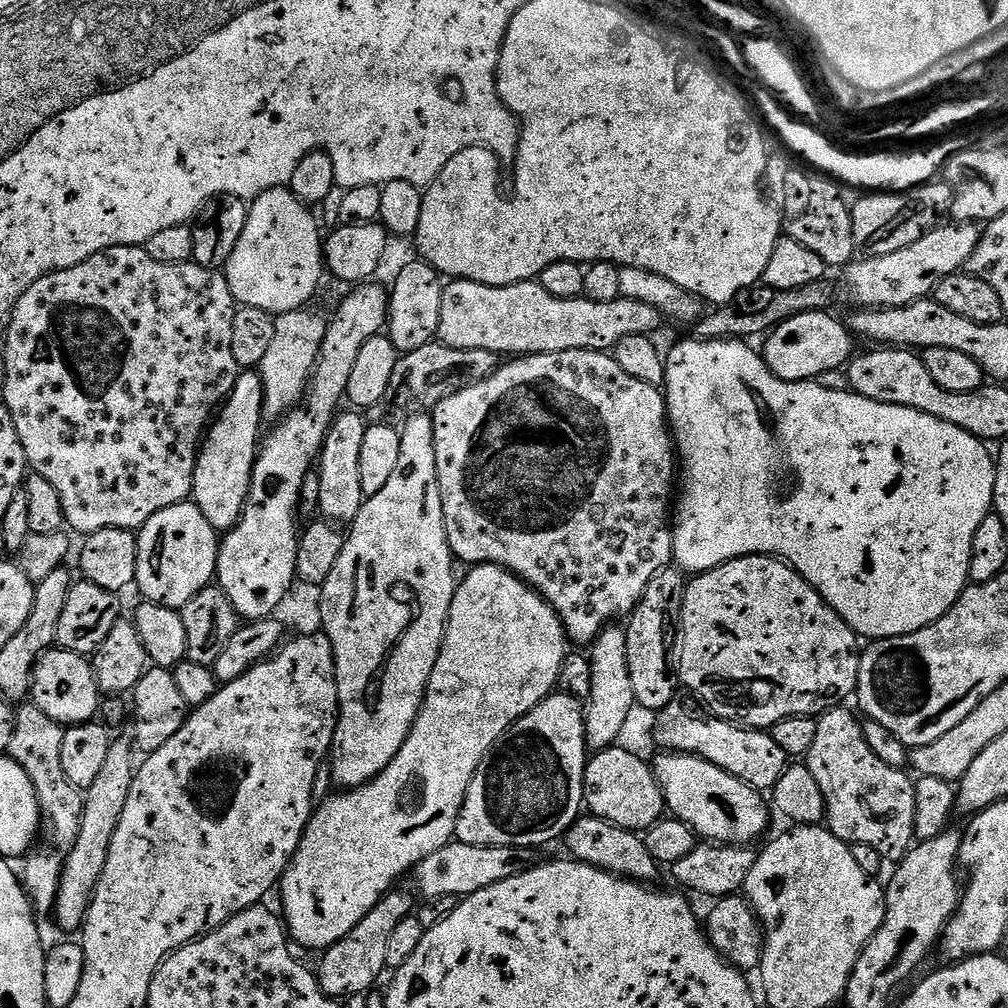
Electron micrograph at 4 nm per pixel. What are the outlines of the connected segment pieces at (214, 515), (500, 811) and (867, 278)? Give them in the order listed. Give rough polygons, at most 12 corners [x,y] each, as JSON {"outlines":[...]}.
{"outlines":[[[241,371],[196,454],[191,503],[217,530],[244,513],[259,371]],[[547,696],[486,754],[455,839],[539,849],[585,807],[581,701]],[[948,222],[914,246],[847,265],[860,308],[931,297],[978,246],[977,225]]]}

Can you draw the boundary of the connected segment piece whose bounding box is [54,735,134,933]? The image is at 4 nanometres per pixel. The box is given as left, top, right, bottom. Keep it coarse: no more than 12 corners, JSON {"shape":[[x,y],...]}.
{"shape":[[117,735],[84,792],[54,921],[79,933],[130,798],[133,741]]}

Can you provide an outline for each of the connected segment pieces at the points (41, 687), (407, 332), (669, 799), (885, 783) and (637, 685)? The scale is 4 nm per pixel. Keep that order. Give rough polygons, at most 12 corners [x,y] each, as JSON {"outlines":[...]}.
{"outlines":[[[53,647],[36,661],[30,700],[65,726],[95,721],[91,659]],[[413,258],[388,293],[386,334],[396,351],[438,337],[445,281]],[[687,752],[654,760],[667,811],[697,837],[748,846],[759,791]],[[848,706],[816,720],[806,763],[826,827],[898,862],[913,777],[886,766]],[[662,569],[626,624],[634,698],[677,699],[683,571]]]}

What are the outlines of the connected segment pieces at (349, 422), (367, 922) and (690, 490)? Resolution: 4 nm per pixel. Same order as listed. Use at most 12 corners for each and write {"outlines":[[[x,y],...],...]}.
{"outlines":[[[341,411],[320,447],[318,512],[351,525],[369,421]],[[393,890],[327,948],[320,989],[363,996],[388,968],[386,942],[413,915],[413,893]],[[667,349],[673,561],[790,565],[872,642],[937,624],[989,445]]]}

